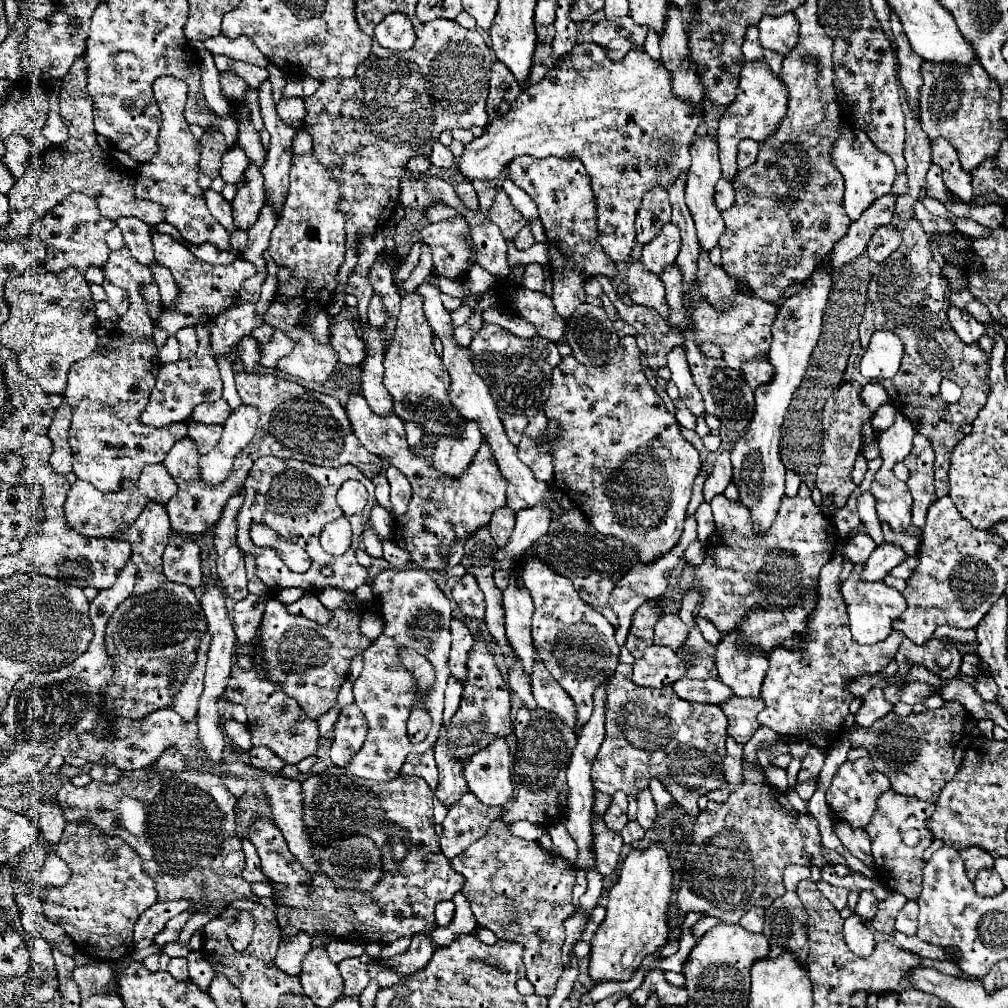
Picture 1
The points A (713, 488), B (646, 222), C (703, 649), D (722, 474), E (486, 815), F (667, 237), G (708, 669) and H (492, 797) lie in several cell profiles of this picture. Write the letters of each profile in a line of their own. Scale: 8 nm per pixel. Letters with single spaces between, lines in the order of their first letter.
A D
B
C G
E
F
H

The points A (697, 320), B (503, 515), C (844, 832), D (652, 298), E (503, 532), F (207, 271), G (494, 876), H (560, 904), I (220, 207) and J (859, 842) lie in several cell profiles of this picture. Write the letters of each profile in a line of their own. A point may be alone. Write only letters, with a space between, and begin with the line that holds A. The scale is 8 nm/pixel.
A
B E
C J
D
F
G H
I

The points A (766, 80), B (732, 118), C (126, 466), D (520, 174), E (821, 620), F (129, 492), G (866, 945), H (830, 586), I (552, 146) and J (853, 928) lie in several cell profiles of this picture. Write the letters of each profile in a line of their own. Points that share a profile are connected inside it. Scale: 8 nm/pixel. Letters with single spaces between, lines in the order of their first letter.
A B
C
D
E H
F
G J
I

